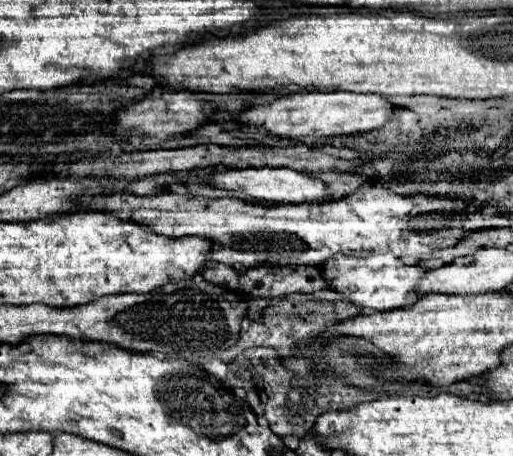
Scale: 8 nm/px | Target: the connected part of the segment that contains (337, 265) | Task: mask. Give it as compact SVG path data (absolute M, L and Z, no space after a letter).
M368 254L368 256L336 256L336 260L328 260L322 264L324 272L328 272L328 280L332 280L332 288L350 298L362 310L394 310L416 304L424 294L416 290L418 282L430 272L420 264L404 264L400 258L392 254Z

